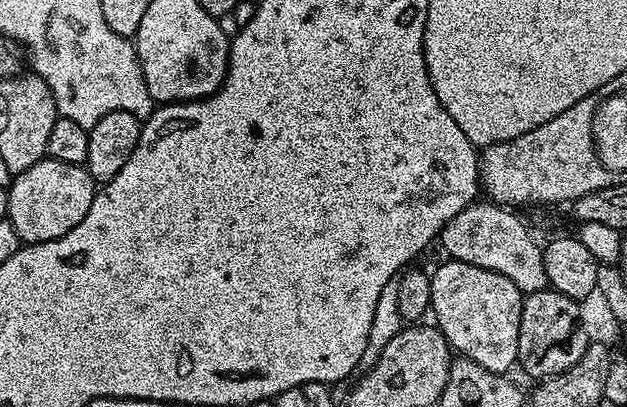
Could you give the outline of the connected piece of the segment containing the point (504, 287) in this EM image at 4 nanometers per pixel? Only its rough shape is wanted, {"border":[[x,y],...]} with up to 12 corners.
{"border":[[457,259],[430,311],[453,352],[499,375],[518,363],[524,295]]}

